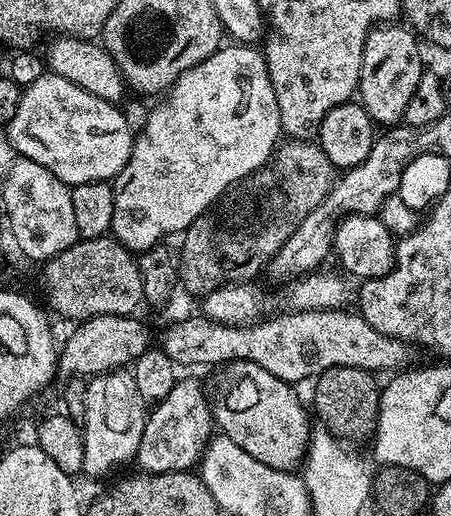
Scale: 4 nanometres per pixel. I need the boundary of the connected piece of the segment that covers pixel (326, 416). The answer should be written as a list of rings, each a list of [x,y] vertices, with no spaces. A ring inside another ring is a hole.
[[[332,367],[324,371],[313,382],[314,409],[323,426],[335,437],[373,438],[374,428],[378,425],[378,399],[380,396],[379,378],[360,367]]]

